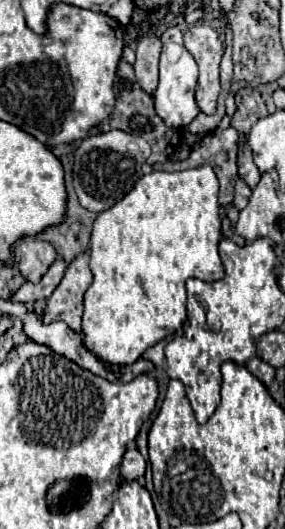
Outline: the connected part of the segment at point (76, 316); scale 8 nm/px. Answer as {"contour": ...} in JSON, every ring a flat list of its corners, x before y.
{"contour":[[87,248,85,252,77,254,75,260,67,266,61,284,47,300,43,322,63,320,73,332,81,334,83,296,91,286,91,282,93,282,93,274,89,270,89,248]]}

